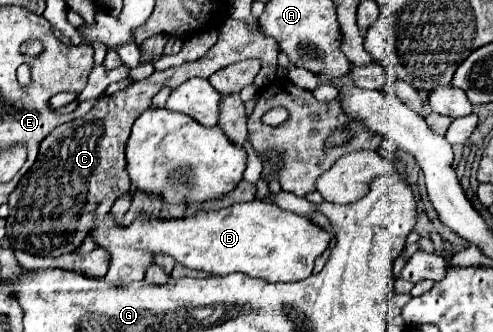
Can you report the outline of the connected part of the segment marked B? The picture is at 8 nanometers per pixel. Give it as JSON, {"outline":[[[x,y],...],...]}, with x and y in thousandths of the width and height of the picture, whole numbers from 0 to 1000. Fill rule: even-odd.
{"outline":[[[531,602],[475,614],[442,639],[402,639],[389,657],[365,663],[296,663],[296,651],[280,651],[260,687],[243,687],[219,645],[199,669],[187,717],[227,771],[219,849],[231,861],[292,843],[292,819],[316,759],[345,765],[385,813],[414,813],[442,831],[491,819],[544,849],[604,849],[633,825],[637,783],[673,723],[629,651],[580,639]]]}

